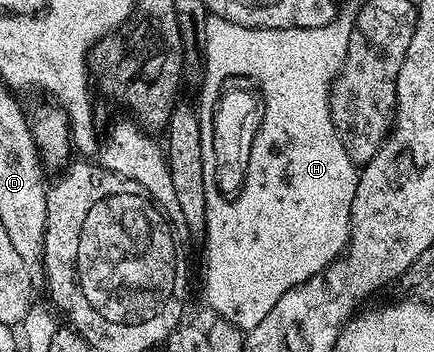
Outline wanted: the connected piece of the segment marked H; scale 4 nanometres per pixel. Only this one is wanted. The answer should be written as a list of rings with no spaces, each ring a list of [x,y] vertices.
[[[213,17],[206,20],[200,107],[214,118],[214,127],[206,125],[202,129],[204,177],[212,181],[212,171],[228,166],[220,160],[229,158],[230,153],[252,151],[252,141],[258,135],[268,137],[268,165],[292,167],[292,189],[288,189],[288,193],[268,193],[262,199],[254,199],[254,195],[248,199],[244,189],[230,189],[230,185],[215,187],[210,183],[206,186],[206,194],[210,198],[206,200],[204,253],[222,253],[220,265],[226,273],[210,275],[210,281],[200,279],[200,289],[207,305],[215,311],[214,315],[219,320],[230,322],[243,333],[260,325],[284,293],[307,283],[314,275],[321,275],[345,252],[350,242],[350,217],[354,210],[354,198],[360,189],[360,171],[354,160],[348,157],[330,112],[330,89],[350,44],[350,27],[338,26],[264,29],[241,27],[232,21]]]

